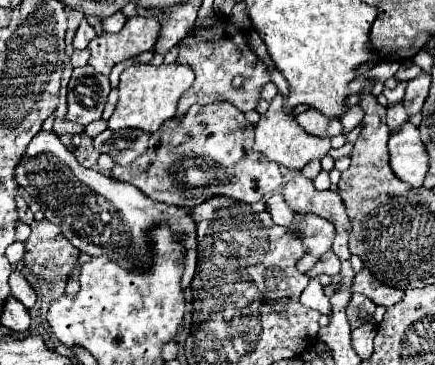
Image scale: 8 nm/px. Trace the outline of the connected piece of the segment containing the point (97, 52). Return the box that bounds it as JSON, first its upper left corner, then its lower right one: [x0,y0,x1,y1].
[89,16,159,74]

